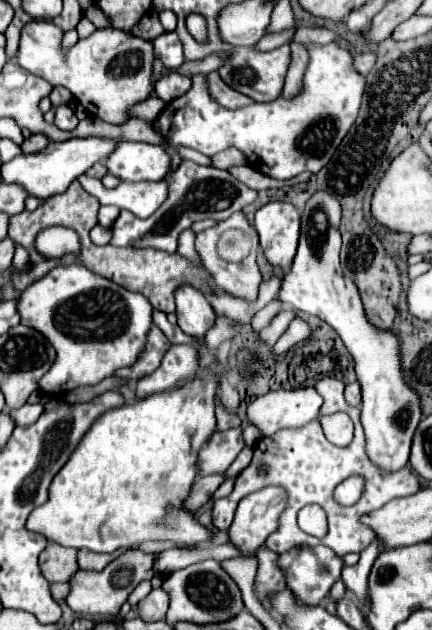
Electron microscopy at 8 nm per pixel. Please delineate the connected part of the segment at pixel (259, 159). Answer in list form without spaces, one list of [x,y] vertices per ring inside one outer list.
[[[340,43],[312,45],[308,51],[310,51],[310,65],[304,73],[304,91],[290,101],[286,101],[284,97],[276,99],[274,111],[270,111],[270,123],[266,115],[234,115],[234,111],[228,111],[226,107],[216,105],[216,101],[206,90],[206,75],[200,73],[194,75],[192,89],[186,95],[168,103],[162,115],[156,119],[156,131],[162,137],[166,137],[166,151],[172,155],[172,169],[176,169],[182,161],[176,153],[176,147],[184,145],[190,149],[198,149],[204,155],[214,155],[226,147],[236,147],[246,155],[248,163],[254,169],[274,179],[292,179],[302,171],[318,173],[330,161],[332,153],[336,151],[336,147],[340,145],[340,141],[344,139],[344,135],[348,133],[348,129],[358,117],[358,109],[360,109],[362,93],[364,93],[364,77],[352,69],[352,55]]]

